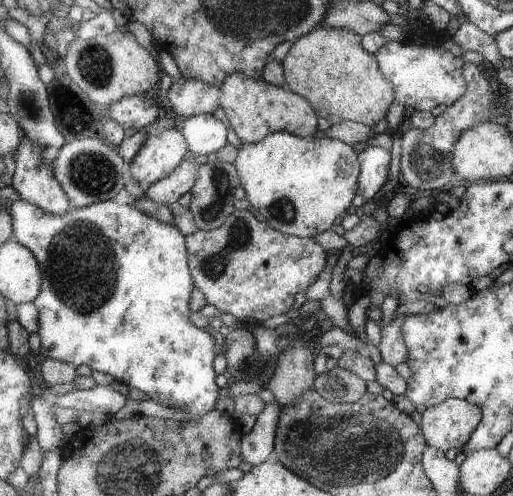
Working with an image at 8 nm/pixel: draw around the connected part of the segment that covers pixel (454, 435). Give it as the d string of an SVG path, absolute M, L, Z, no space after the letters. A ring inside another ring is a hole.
M451 398L423 409L420 426L428 446L444 452L450 449L462 451L482 421L483 412L477 404Z

